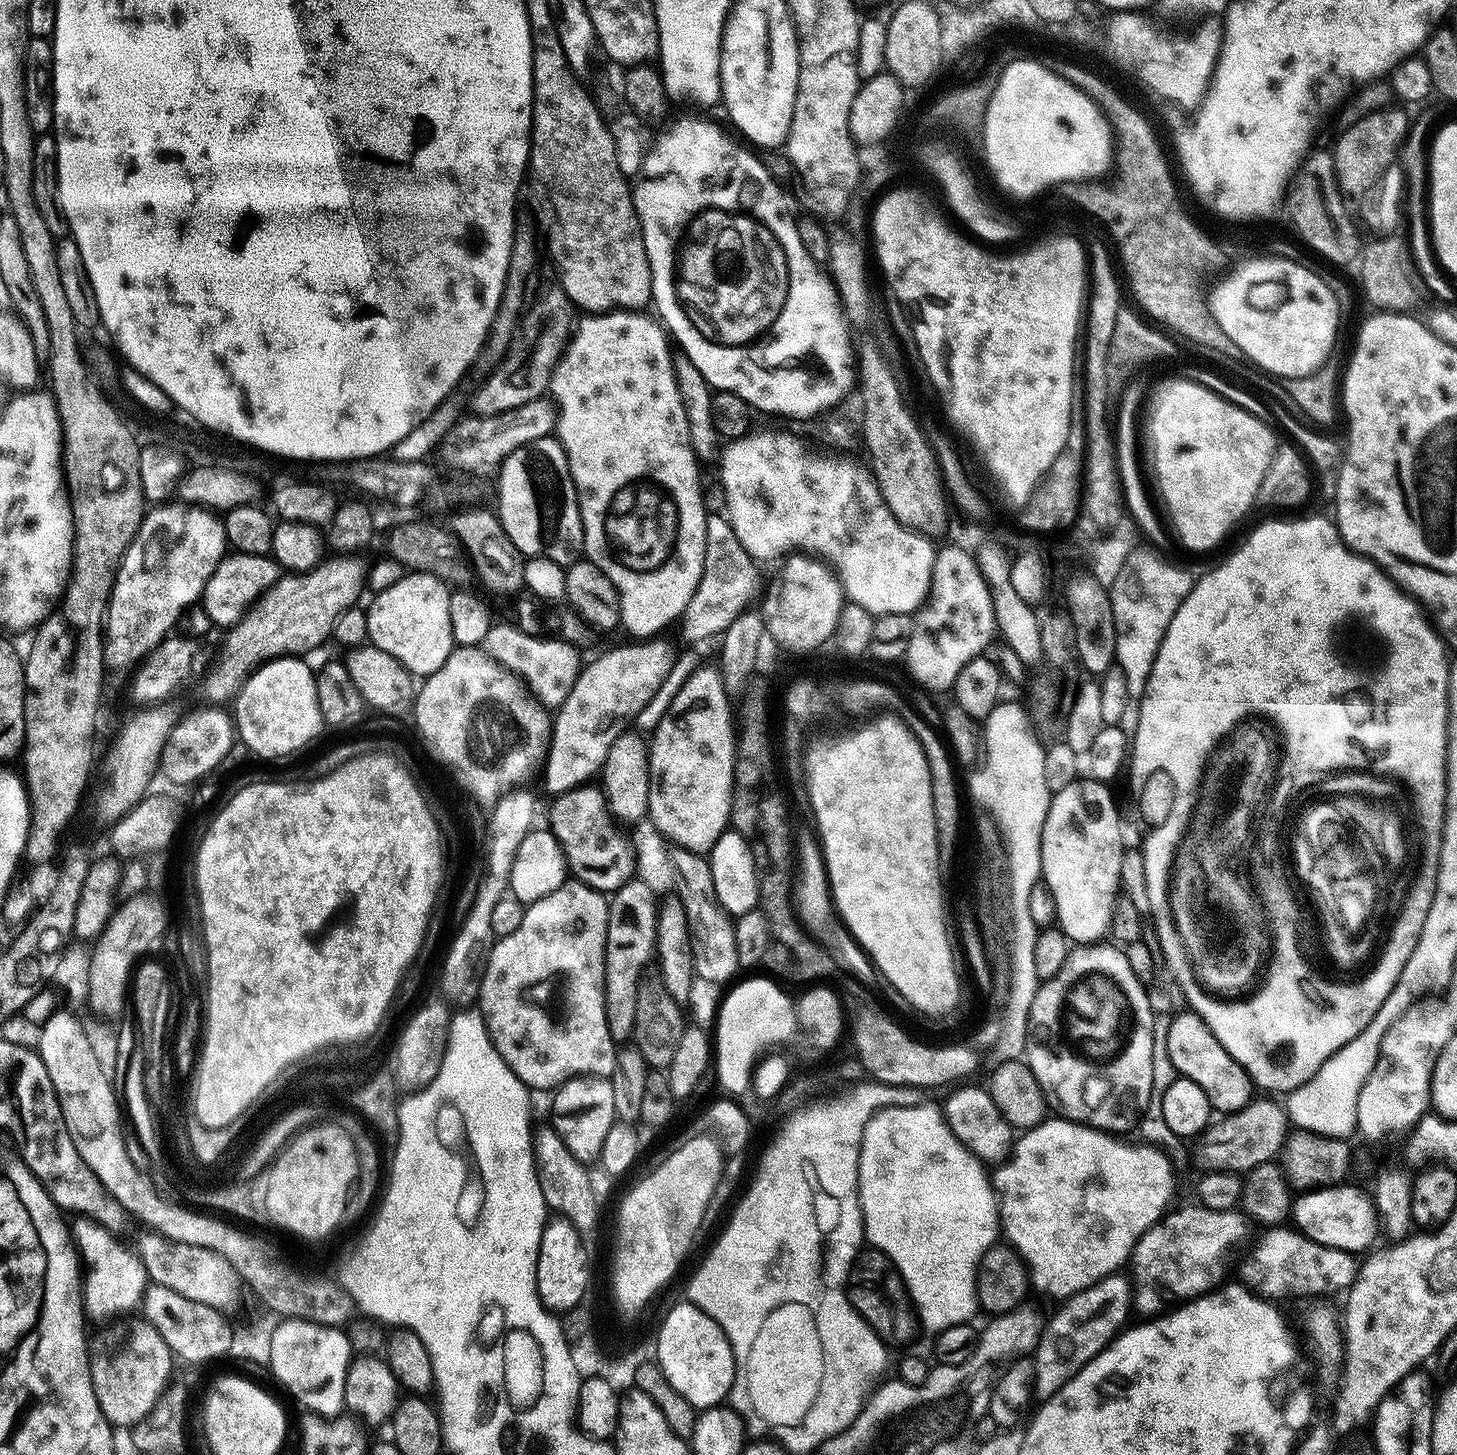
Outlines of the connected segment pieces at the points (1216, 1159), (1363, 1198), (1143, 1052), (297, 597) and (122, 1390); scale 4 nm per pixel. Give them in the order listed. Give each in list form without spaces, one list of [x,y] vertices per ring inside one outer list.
[[[1253,1098],[1238,1112],[1227,1113],[1205,1129],[1204,1141],[1198,1152],[1204,1165],[1211,1171],[1238,1172],[1247,1174],[1260,1163],[1270,1163],[1284,1151],[1284,1143],[1290,1135],[1290,1121],[1283,1103],[1275,1104],[1275,1099]]]
[[[1352,1182],[1334,1184],[1331,1188],[1304,1190],[1293,1199],[1291,1223],[1296,1231],[1322,1246],[1343,1252],[1360,1254],[1363,1248],[1371,1249],[1378,1236],[1378,1217],[1372,1197],[1367,1191],[1355,1188]]]
[[[1097,942],[1076,946],[1071,949],[1065,960],[1065,966],[1050,980],[1039,985],[1033,1005],[1030,1006],[1026,1047],[1026,1063],[1033,1071],[1038,1086],[1044,1091],[1047,1103],[1057,1108],[1059,1115],[1065,1120],[1074,1120],[1078,1124],[1088,1124],[1091,1128],[1100,1128],[1103,1132],[1124,1134],[1127,1128],[1135,1129],[1138,1121],[1150,1100],[1151,1079],[1153,1077],[1153,1039],[1154,1039],[1154,1008],[1148,1001],[1145,981],[1138,979],[1127,961],[1127,954],[1112,942]]]
[[[340,556],[325,559],[312,572],[301,574],[284,574],[277,580],[262,601],[249,611],[247,616],[238,621],[234,627],[227,629],[228,642],[226,648],[228,654],[220,664],[220,669],[212,676],[212,692],[216,696],[228,696],[239,692],[240,685],[248,679],[250,673],[257,666],[269,661],[281,658],[300,658],[304,652],[312,652],[324,639],[331,637],[336,631],[338,618],[347,608],[353,607],[360,596],[360,588],[366,584],[366,566],[360,559],[352,556]]]
[[[139,1323],[117,1342],[116,1348],[104,1348],[90,1360],[94,1398],[98,1398],[102,1414],[116,1430],[131,1429],[140,1420],[144,1420],[174,1376],[174,1357],[162,1334],[158,1334],[153,1324]]]

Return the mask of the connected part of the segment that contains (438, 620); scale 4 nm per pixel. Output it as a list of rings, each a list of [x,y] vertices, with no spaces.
[[[409,571],[394,586],[375,593],[371,597],[372,605],[367,605],[368,639],[367,643],[374,645],[378,650],[386,650],[386,654],[394,654],[402,666],[411,672],[413,677],[423,678],[434,674],[450,658],[454,641],[450,630],[450,598],[452,592],[449,585],[429,573]]]

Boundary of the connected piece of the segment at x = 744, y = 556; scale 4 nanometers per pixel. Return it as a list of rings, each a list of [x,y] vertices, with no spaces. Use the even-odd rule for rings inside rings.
[[[709,515],[706,522],[706,554],[702,566],[702,578],[694,598],[686,606],[678,621],[678,629],[684,635],[685,645],[696,646],[711,636],[719,637],[744,612],[756,592],[757,561],[738,542],[731,523],[723,515]]]

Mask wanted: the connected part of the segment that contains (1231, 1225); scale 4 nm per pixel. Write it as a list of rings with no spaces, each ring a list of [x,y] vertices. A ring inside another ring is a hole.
[[[1195,1207],[1169,1211],[1159,1224],[1142,1234],[1132,1251],[1130,1269],[1136,1274],[1134,1304],[1139,1311],[1141,1308],[1148,1312],[1144,1314],[1159,1313],[1165,1307],[1164,1296],[1169,1305],[1176,1306],[1213,1291],[1227,1277],[1224,1275],[1236,1249],[1245,1244],[1250,1234],[1248,1216],[1237,1209],[1222,1211]]]

